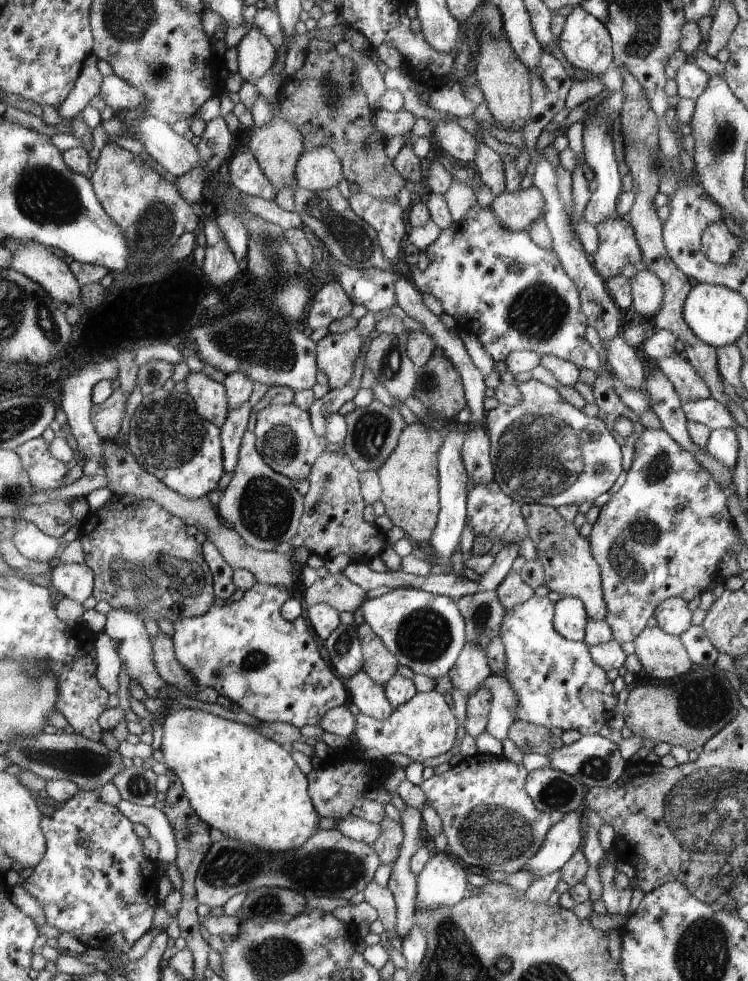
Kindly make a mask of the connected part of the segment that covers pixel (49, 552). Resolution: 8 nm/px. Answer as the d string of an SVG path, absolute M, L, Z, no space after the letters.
M18 519L10 525L15 530L12 540L18 552L28 560L49 563L58 555L61 540L44 534L33 522Z

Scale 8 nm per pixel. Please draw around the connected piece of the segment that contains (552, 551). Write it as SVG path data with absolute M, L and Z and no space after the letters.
M530 503L522 505L527 526L532 526L532 538L540 542L540 564L544 568L544 586L565 597L582 600L588 620L605 621L607 615L606 601L601 585L601 568L591 553L591 544L580 536L573 521L568 521L556 507Z

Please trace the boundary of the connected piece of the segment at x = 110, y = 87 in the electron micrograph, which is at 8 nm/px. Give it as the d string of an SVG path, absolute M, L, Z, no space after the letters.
M114 73L103 78L99 94L105 104L118 113L145 105L145 94Z

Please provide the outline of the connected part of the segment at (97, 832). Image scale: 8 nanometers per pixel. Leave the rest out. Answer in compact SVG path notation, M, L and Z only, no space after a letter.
M79 789L79 792L75 794L70 800L67 800L62 805L56 805L55 810L52 810L49 814L44 815L44 834L48 834L48 858L44 858L40 861L39 865L33 868L30 877L22 882L23 886L36 900L41 904L46 922L50 926L55 926L58 930L68 932L71 936L74 936L76 940L79 940L87 948L100 948L105 951L116 951L117 953L128 952L142 935L145 935L150 928L152 928L152 916L154 916L156 906L158 906L158 899L156 898L156 882L154 876L156 876L156 869L158 864L154 864L154 861L148 862L144 852L142 852L142 840L132 832L132 822L128 820L122 814L116 805L109 805L100 801L99 791L85 791Z

